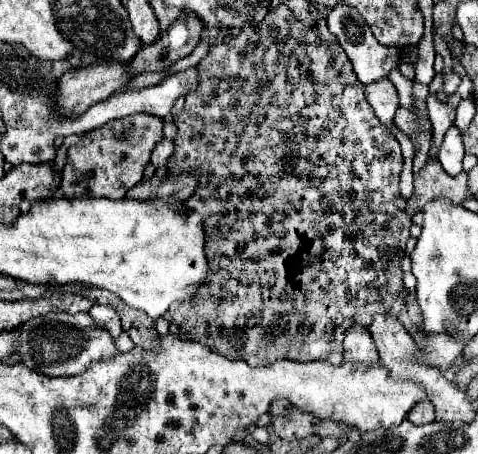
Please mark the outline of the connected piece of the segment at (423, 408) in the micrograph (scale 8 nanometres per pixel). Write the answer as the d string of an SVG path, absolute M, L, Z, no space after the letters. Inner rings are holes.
M420 402L418 406L412 408L412 412L408 412L408 420L412 424L428 424L434 420L434 406L432 402Z

